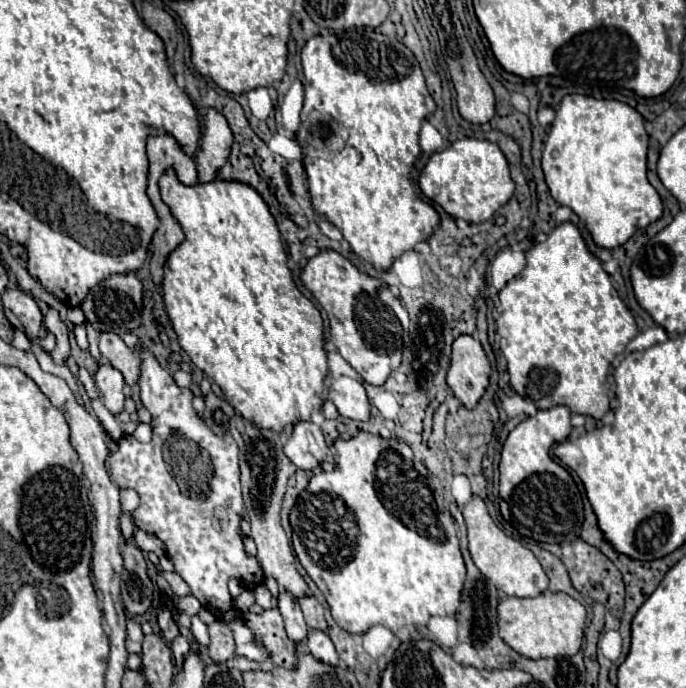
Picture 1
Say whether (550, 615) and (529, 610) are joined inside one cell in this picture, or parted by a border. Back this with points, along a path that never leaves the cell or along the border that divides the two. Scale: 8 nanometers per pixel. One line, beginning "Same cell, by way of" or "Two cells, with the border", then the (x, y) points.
Same cell, by way of (543, 606)

